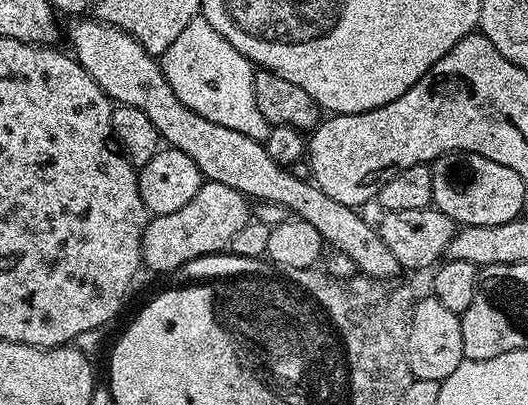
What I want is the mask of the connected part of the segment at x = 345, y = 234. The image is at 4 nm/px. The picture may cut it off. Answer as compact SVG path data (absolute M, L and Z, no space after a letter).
M76 17L69 23L72 24L66 27L66 39L68 35L71 54L82 65L82 69L94 77L96 84L108 94L113 104L125 103L134 109L142 109L142 113L154 121L154 129L161 140L168 147L177 147L186 153L186 157L198 165L207 182L230 185L230 189L238 189L238 193L245 195L249 201L287 207L295 218L310 221L310 225L314 225L314 229L318 229L324 238L325 244L331 250L333 247L341 251L357 272L369 275L372 279L389 281L395 280L396 274L401 274L398 257L390 253L379 230L373 224L371 227L357 208L342 205L342 201L326 197L326 193L322 193L315 183L294 177L289 168L274 161L267 153L265 144L254 141L254 137L226 129L226 125L214 125L214 121L198 117L194 109L186 109L186 105L178 101L178 93L170 89L157 56L146 53L146 49L142 49L134 37L109 23L101 23L95 17Z

